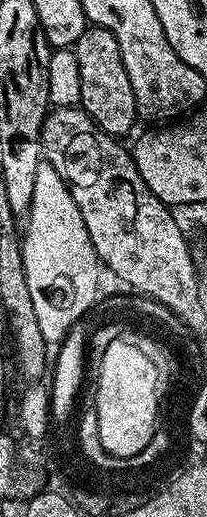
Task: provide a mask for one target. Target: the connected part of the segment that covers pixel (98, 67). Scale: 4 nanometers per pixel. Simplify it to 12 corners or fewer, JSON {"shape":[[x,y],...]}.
{"shape":[[89,25],[73,50],[79,106],[124,137],[137,108],[117,37]]}

